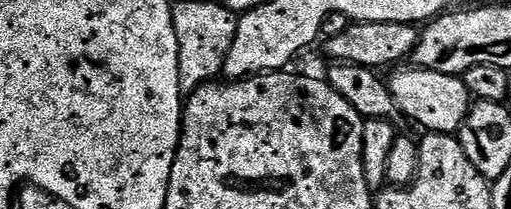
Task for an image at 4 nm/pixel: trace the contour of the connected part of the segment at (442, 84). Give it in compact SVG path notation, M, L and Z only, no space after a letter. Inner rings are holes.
M409 68L388 78L390 95L398 105L401 117L411 118L423 131L432 134L457 135L470 115L472 95L459 75L445 74L435 70Z

